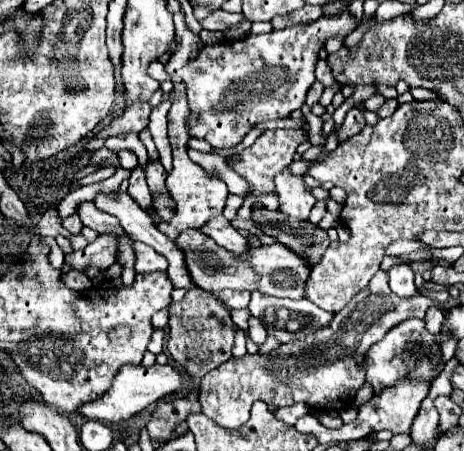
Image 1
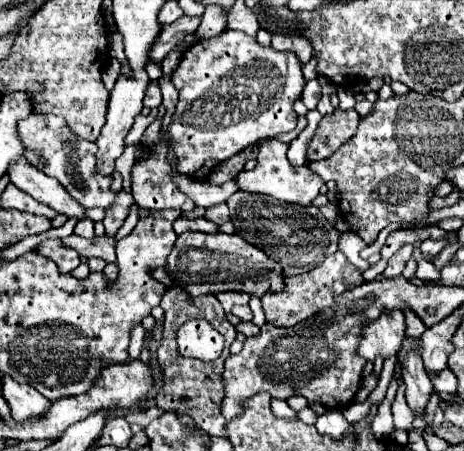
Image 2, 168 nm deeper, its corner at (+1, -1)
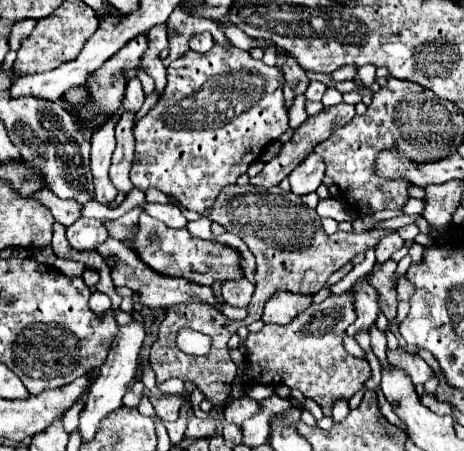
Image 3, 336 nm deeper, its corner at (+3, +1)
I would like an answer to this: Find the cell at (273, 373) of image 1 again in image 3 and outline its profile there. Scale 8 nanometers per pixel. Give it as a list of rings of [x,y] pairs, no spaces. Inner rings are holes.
[[[350,289],[342,295],[326,297],[322,303],[312,303],[306,311],[298,313],[290,325],[266,325],[260,333],[248,333],[244,341],[244,365],[238,369],[234,385],[246,389],[254,383],[282,383],[290,389],[300,389],[306,397],[320,403],[324,415],[330,415],[336,399],[350,399],[370,377],[368,361],[352,357],[342,343],[346,327],[354,319],[354,291]]]

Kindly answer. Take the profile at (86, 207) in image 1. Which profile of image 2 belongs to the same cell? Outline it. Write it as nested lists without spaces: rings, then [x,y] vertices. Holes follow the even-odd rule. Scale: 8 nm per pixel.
[[[18,159],[16,163],[10,163],[8,167],[8,177],[10,181],[32,195],[40,203],[48,203],[52,209],[68,215],[68,217],[84,217],[84,207],[78,205],[66,191],[64,187],[38,171],[34,165],[30,165],[26,159]]]

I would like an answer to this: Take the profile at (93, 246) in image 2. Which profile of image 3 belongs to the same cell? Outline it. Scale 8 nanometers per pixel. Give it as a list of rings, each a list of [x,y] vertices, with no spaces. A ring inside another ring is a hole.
[[[108,237],[102,245],[96,247],[96,251],[104,257],[104,259],[112,259],[112,281],[114,285],[126,285],[130,287],[132,291],[138,291],[142,295],[142,303],[146,307],[168,307],[168,305],[174,305],[174,303],[182,303],[182,301],[188,301],[188,297],[198,297],[200,301],[206,301],[210,305],[216,303],[214,299],[214,293],[210,287],[204,287],[204,285],[194,285],[190,281],[182,281],[180,277],[166,277],[154,269],[150,269],[134,249],[126,247],[122,241],[114,239],[114,237]]]

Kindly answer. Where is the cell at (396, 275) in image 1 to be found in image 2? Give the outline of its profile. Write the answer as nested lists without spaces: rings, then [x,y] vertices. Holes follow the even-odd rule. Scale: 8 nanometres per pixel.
[[[412,245],[400,247],[400,249],[388,259],[388,267],[384,269],[384,275],[388,275],[390,279],[392,279],[392,277],[400,277],[400,275],[402,275],[402,269],[404,269],[404,263],[410,259],[410,255],[412,255]]]

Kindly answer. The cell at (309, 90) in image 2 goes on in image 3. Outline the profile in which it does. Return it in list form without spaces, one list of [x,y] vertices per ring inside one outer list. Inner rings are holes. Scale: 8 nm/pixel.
[[[310,81],[308,89],[306,89],[306,99],[308,99],[308,101],[320,101],[322,95],[324,95],[324,91],[326,91],[326,85],[324,85],[324,83],[320,83],[320,81]]]

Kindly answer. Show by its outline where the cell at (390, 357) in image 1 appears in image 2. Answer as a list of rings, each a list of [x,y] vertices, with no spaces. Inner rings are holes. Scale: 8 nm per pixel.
[[[384,311],[376,323],[368,323],[364,327],[364,335],[360,335],[358,355],[368,361],[374,361],[378,355],[388,357],[396,355],[404,339],[404,313],[402,311]]]

